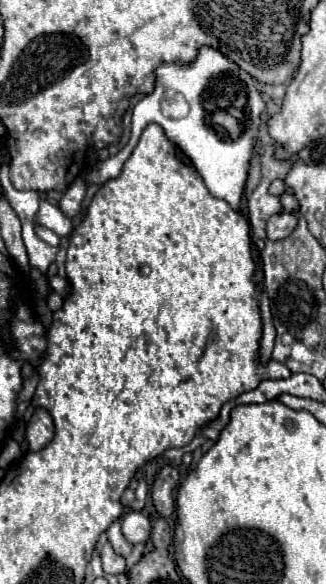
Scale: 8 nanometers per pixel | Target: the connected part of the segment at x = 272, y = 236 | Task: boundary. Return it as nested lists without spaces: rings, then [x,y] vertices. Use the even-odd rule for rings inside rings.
[[[281,210],[279,214],[273,214],[267,222],[267,238],[269,240],[283,240],[287,238],[299,222],[299,214],[297,212],[285,212]]]

